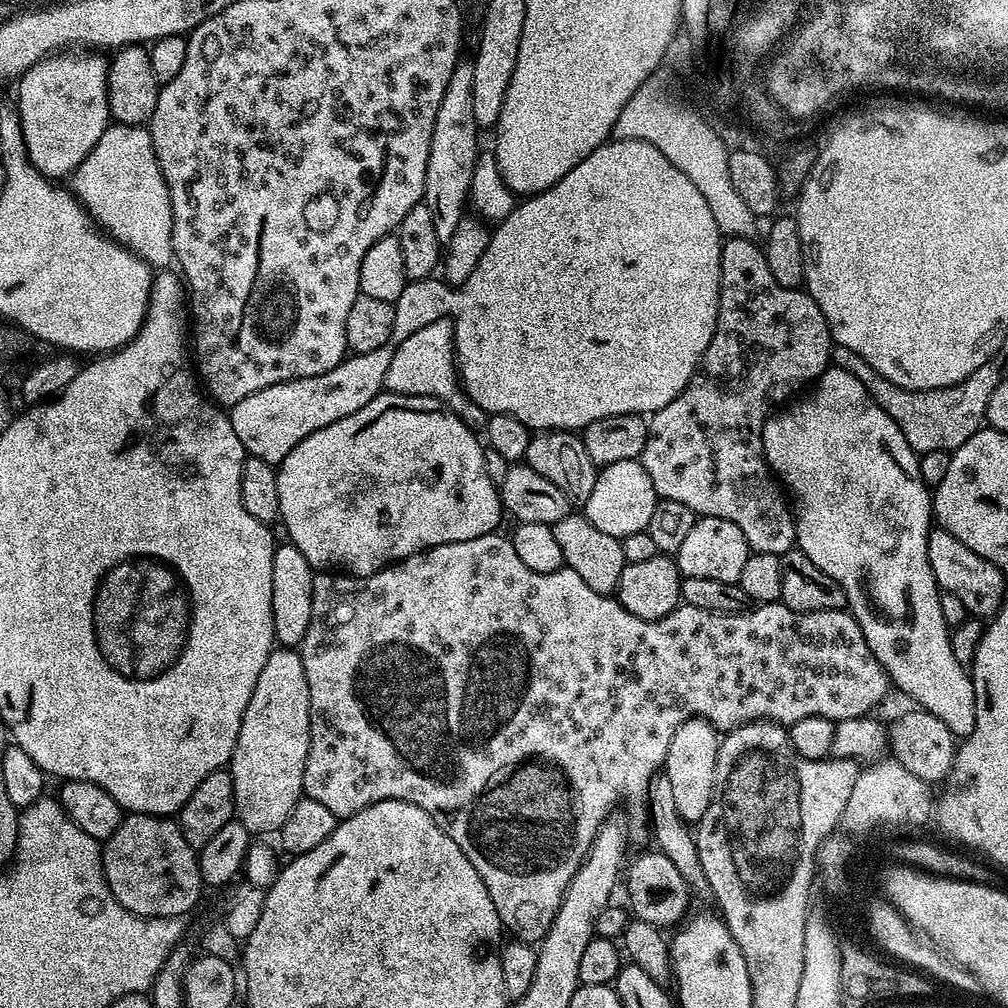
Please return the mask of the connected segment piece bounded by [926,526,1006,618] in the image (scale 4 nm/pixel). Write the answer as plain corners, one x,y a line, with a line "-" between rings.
939,526
933,527
928,533
926,554
930,562
930,570
936,579
936,587
941,592
956,595
962,601
962,606
966,606
966,610
973,617
988,618
1000,609
1000,603
1006,599
1006,592
1004,592
1006,576
998,566
974,554
970,546
958,542
954,534

